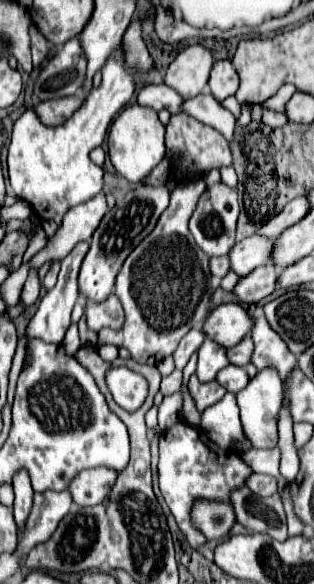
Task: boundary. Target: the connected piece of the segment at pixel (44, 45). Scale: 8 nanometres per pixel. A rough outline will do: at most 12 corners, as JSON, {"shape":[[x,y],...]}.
{"shape":[[30,26],[34,66],[48,54],[48,42]]}

